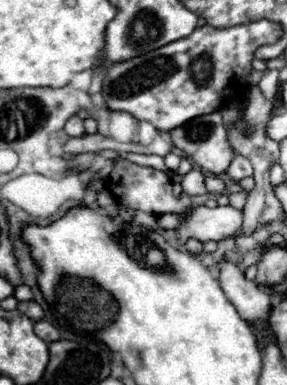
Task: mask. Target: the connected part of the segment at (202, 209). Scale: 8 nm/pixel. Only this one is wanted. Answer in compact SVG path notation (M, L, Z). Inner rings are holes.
M196 206L186 212L186 218L174 228L176 244L186 244L188 238L196 238L200 242L208 240L224 240L240 234L242 212L232 206Z

